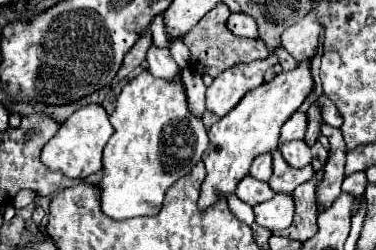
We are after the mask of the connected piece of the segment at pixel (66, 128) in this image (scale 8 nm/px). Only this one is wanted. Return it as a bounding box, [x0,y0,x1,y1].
[42,105,114,179]

